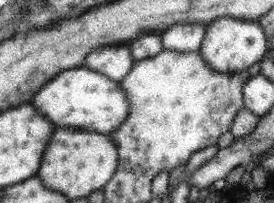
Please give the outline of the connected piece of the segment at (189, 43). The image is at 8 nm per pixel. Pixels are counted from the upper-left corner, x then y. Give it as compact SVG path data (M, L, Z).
M177 24L169 27L160 35L164 44L164 50L175 52L197 51L203 43L206 25L201 24Z

